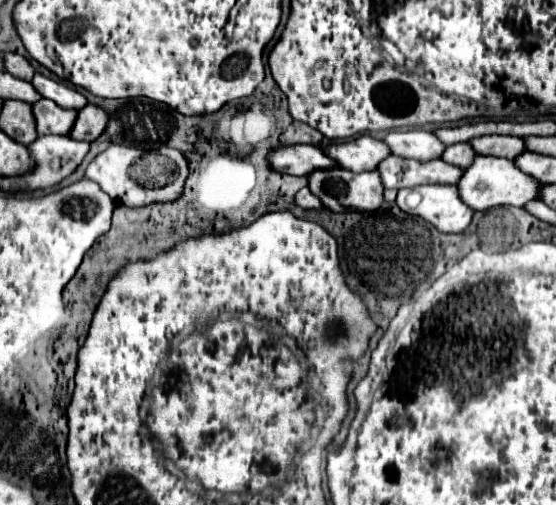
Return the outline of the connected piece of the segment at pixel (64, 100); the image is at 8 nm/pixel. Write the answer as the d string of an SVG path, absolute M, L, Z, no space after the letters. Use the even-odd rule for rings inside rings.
M36 73L32 85L36 87L36 91L46 97L46 99L52 99L54 103L58 103L60 107L64 109L76 109L80 111L88 101L84 99L84 95L80 95L76 89L72 89L70 85L62 83L62 81L54 81L54 79L48 79L40 73Z

